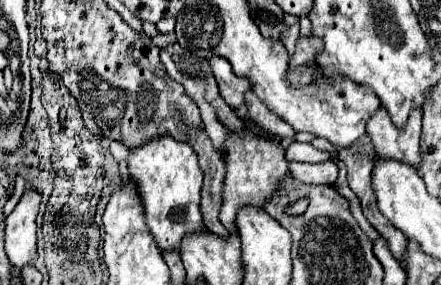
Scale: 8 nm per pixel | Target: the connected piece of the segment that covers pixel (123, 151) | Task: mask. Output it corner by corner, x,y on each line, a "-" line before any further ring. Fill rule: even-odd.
111,142
109,144
109,152
117,162
125,162
129,156
129,148
125,148
121,142

